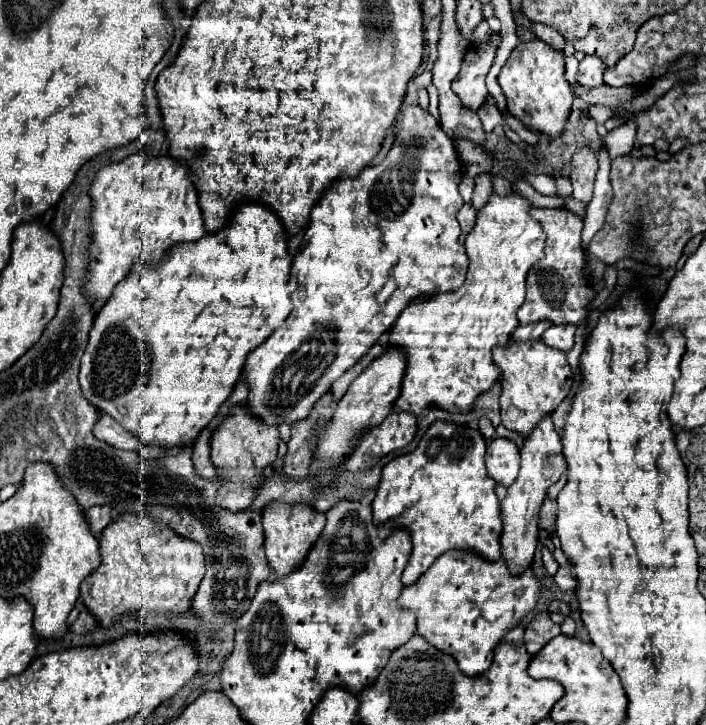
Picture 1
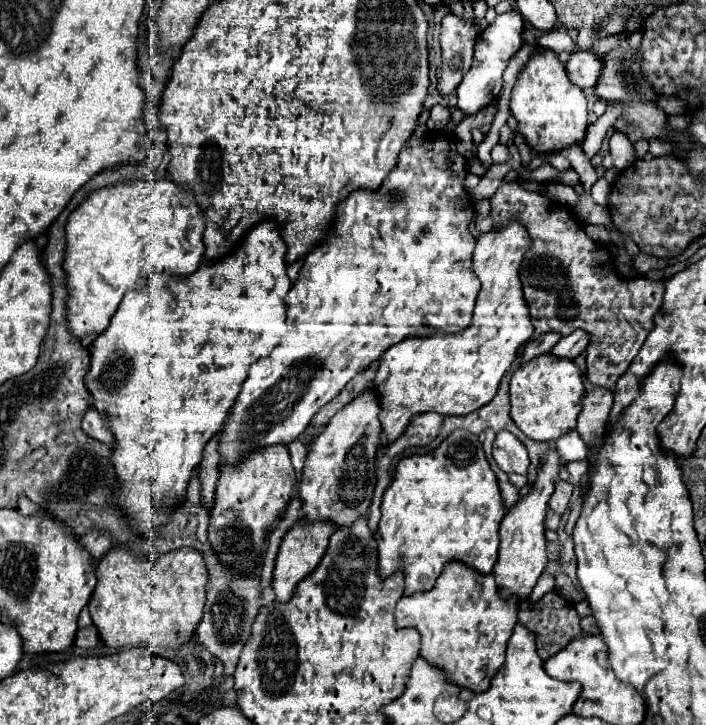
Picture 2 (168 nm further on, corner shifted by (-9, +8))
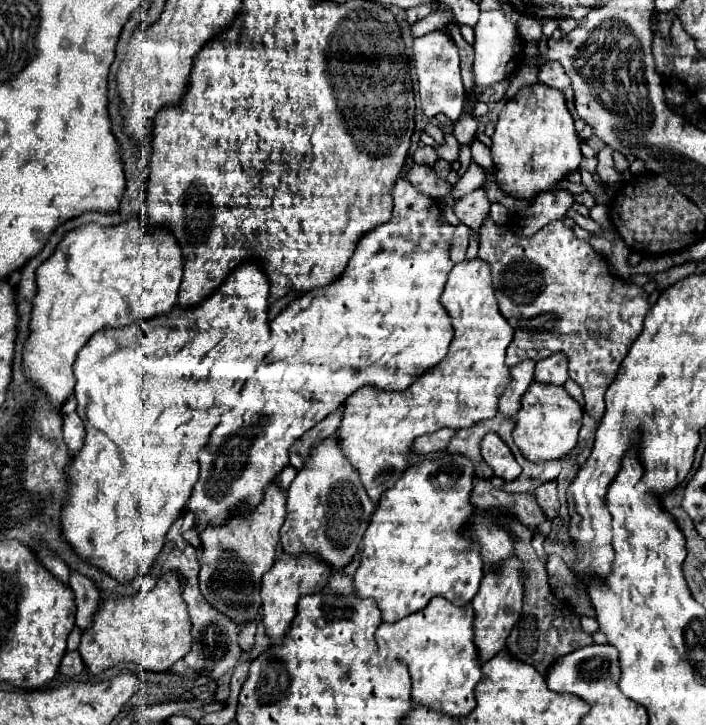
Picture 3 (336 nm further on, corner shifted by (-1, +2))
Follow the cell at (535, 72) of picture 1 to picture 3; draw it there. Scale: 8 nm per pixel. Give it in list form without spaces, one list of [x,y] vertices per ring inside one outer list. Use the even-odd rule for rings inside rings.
[[[543,84],[523,88],[515,100],[507,100],[491,140],[495,182],[499,184],[499,190],[515,198],[531,200],[541,192],[555,190],[561,180],[579,170],[583,160],[565,96]]]

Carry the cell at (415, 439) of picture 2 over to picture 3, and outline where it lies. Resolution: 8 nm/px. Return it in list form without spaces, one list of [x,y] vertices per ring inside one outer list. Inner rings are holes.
[[[443,428],[443,430],[435,432],[435,434],[427,434],[427,436],[423,436],[423,438],[419,438],[419,440],[415,442],[415,452],[417,452],[417,454],[441,452],[441,450],[445,450],[445,448],[449,446],[453,434],[455,434],[455,432],[453,432],[451,428]]]

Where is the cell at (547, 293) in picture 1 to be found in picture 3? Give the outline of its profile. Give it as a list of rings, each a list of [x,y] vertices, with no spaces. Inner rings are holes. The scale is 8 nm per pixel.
[[[487,218],[487,222],[479,228],[477,258],[489,264],[499,312],[515,330],[515,336],[507,348],[507,364],[515,366],[523,360],[539,362],[555,352],[563,352],[569,360],[569,378],[575,380],[583,390],[587,414],[595,420],[601,420],[605,410],[603,396],[633,340],[641,334],[643,318],[649,312],[647,292],[641,286],[627,284],[625,280],[621,282],[613,274],[607,274],[607,266],[603,266],[605,258],[597,254],[589,242],[579,240],[561,220],[551,222],[531,238],[519,238],[517,228],[497,226],[491,218]]]

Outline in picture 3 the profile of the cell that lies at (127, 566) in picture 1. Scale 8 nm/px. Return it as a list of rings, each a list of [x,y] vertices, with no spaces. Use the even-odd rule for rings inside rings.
[[[165,574],[163,578],[159,578],[155,588],[149,590],[149,594],[107,598],[95,614],[93,628],[83,632],[79,654],[83,658],[83,664],[93,676],[99,676],[103,670],[109,670],[121,662],[133,662],[145,672],[165,672],[191,650],[191,628],[189,626],[191,622],[187,618],[187,606],[183,606],[183,598],[179,598],[179,576]]]

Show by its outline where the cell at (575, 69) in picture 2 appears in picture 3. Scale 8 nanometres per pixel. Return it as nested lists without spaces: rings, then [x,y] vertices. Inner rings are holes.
[[[545,62],[539,70],[539,82],[557,90],[565,90],[571,86],[571,80],[567,78],[563,66],[559,62]]]

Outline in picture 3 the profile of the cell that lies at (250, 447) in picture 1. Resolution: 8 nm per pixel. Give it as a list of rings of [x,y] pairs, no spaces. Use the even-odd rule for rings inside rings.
[[[273,482],[267,486],[263,504],[245,518],[231,518],[225,526],[205,526],[201,530],[201,572],[199,588],[203,598],[237,626],[247,626],[261,618],[261,576],[277,558],[279,528],[285,522],[285,494]]]

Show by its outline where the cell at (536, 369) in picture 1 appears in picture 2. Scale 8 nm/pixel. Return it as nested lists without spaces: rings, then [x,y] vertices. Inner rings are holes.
[[[539,354],[521,364],[511,378],[511,418],[531,440],[553,442],[569,428],[575,428],[583,392],[581,370],[573,360],[555,354]]]

